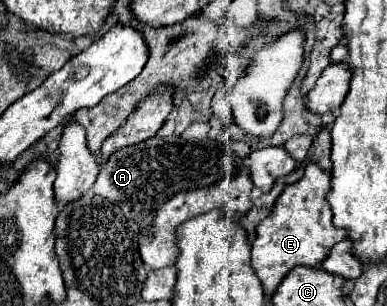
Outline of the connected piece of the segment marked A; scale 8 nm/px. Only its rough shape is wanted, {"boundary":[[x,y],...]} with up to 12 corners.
{"boundary":[[153,136],[101,164],[93,192],[137,224],[151,268],[177,226],[245,216],[251,176],[219,140]]}

